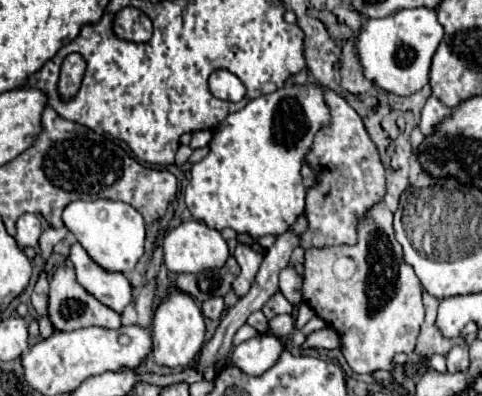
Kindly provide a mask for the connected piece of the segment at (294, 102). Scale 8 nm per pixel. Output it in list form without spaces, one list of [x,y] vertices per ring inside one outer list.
[[[319,82],[283,86],[271,94],[251,100],[243,110],[229,114],[213,132],[211,152],[191,168],[191,182],[185,188],[185,202],[193,218],[215,228],[233,228],[251,236],[281,236],[305,212],[305,186],[301,166],[311,152],[315,134],[329,126],[331,114]]]

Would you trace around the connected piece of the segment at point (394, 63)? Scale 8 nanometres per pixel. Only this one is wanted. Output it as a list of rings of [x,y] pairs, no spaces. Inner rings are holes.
[[[411,8],[411,10],[399,10],[399,14],[387,16],[387,18],[365,18],[361,24],[361,32],[355,40],[355,54],[363,66],[363,76],[377,84],[381,90],[395,94],[395,96],[411,96],[415,92],[419,92],[427,82],[429,82],[429,66],[431,66],[431,58],[439,46],[443,38],[443,26],[437,20],[435,10],[429,8]],[[403,48],[411,48],[413,58],[409,60],[409,56],[403,52]]]

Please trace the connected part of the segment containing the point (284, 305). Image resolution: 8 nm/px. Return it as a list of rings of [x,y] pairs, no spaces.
[[[273,294],[273,296],[267,300],[267,304],[263,306],[263,314],[265,314],[267,318],[273,318],[273,316],[277,316],[277,314],[291,314],[291,310],[293,310],[293,306],[283,298],[283,294]]]

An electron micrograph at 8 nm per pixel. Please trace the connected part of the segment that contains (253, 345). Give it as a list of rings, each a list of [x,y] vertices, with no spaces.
[[[259,334],[247,342],[241,342],[233,350],[231,362],[233,366],[241,368],[245,374],[259,376],[277,362],[281,350],[283,350],[283,344],[275,336]]]

